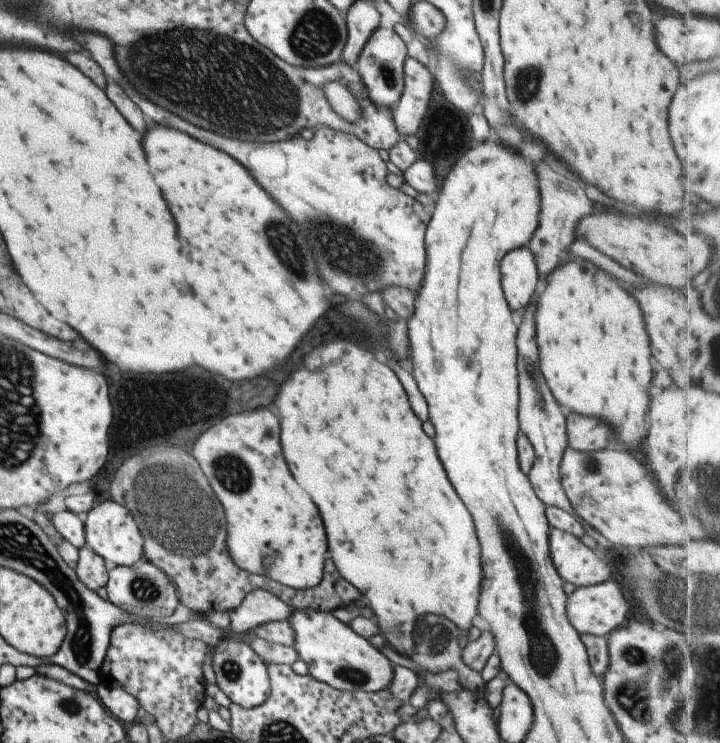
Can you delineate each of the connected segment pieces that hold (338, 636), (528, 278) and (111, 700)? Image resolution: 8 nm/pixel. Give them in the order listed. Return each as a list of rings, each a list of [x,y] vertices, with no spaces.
[[[294,609],[290,626],[296,634],[293,648],[300,659],[308,664],[309,674],[316,680],[348,692],[376,693],[392,684],[393,664],[376,649],[369,639],[363,638],[350,625],[346,625],[330,612],[310,609]]]
[[[518,248],[502,260],[502,288],[510,310],[526,308],[535,298],[540,284],[540,272],[534,252]]]
[[[102,683],[94,686],[94,694],[104,708],[125,725],[136,721],[140,703],[134,695],[128,694],[121,687],[112,688]]]

